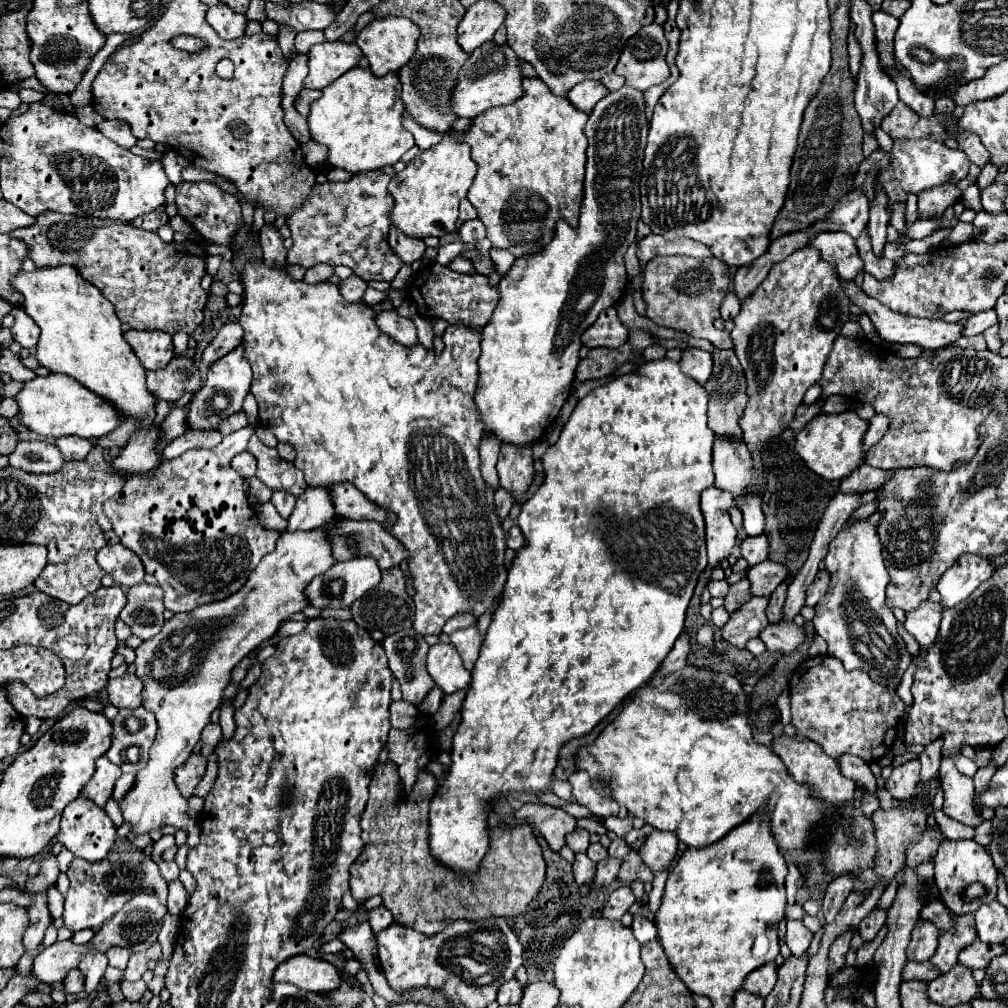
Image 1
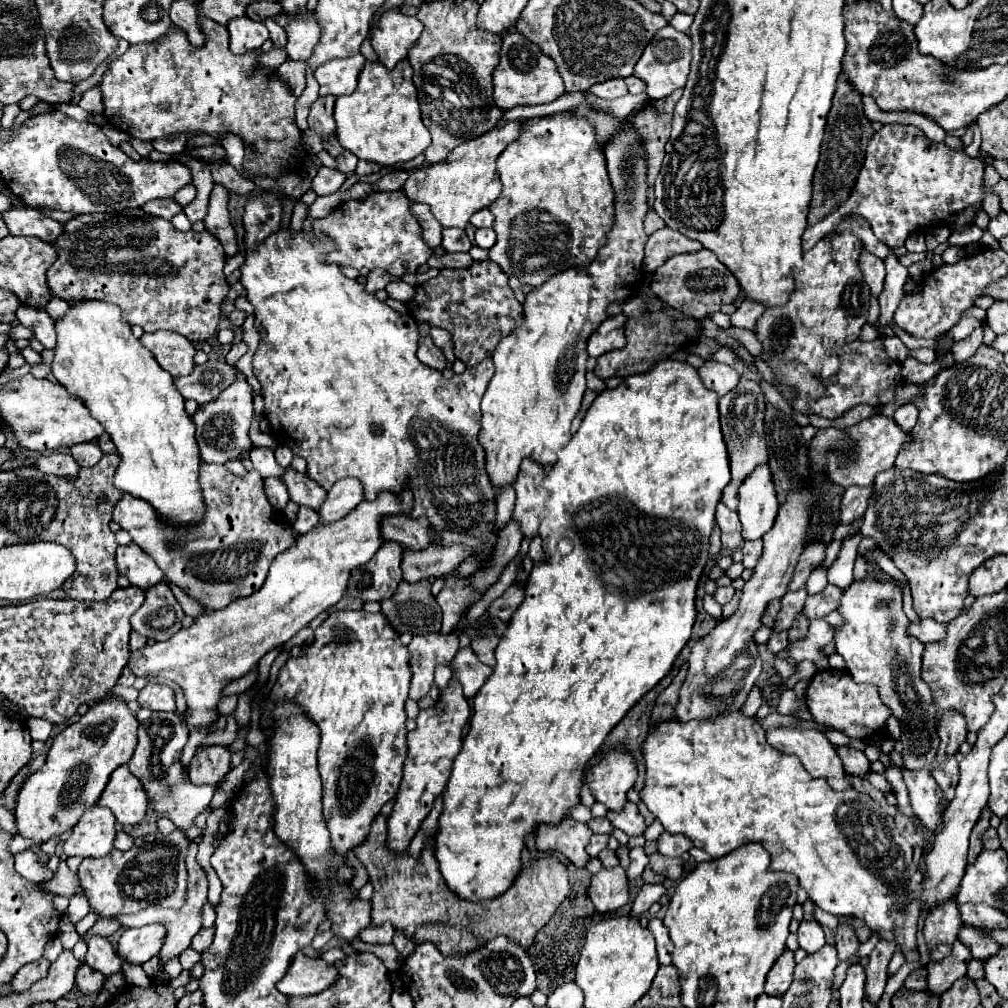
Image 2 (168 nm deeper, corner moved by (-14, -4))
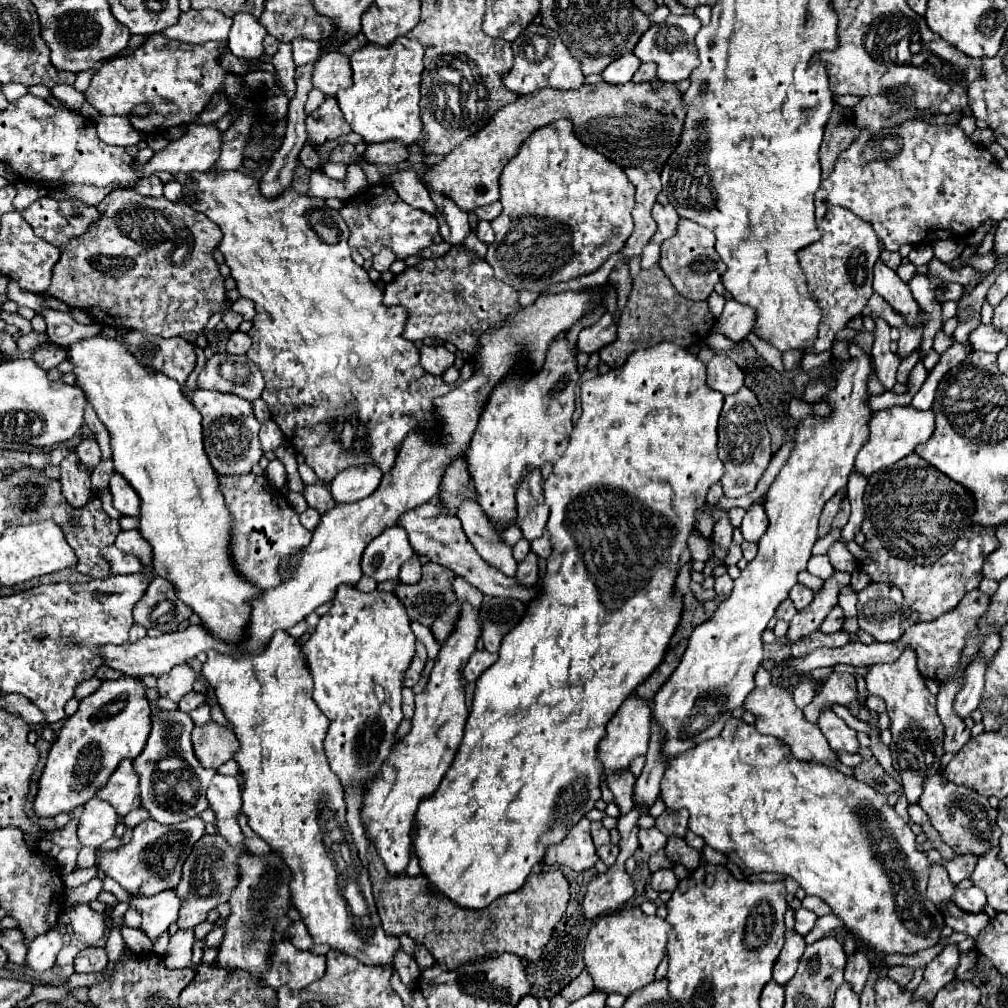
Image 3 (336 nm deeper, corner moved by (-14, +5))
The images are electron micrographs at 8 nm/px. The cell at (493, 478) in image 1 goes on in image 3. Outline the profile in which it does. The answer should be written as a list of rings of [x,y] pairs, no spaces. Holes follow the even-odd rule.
[[[414,553],[400,569],[400,581],[402,583],[416,583],[420,579],[422,573],[422,565],[420,565],[420,557]]]

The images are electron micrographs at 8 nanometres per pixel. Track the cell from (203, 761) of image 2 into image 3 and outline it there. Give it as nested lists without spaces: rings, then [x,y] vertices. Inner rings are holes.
[[[214,721],[192,731],[192,745],[196,759],[206,769],[218,769],[220,765],[230,761],[240,749],[234,731],[230,727],[216,725]]]

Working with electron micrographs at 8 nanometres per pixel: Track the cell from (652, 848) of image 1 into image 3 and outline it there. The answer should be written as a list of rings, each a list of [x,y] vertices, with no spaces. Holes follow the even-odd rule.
[[[664,811],[664,813],[656,819],[656,827],[658,827],[666,837],[672,837],[672,835],[684,837],[686,831],[688,831],[688,815],[686,815],[686,811],[678,811],[678,815],[670,815],[668,811]]]

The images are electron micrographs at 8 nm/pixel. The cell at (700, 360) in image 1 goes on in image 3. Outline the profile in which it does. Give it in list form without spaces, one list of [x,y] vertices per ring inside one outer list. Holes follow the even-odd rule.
[[[716,353],[706,367],[708,367],[708,385],[724,395],[736,393],[744,385],[742,369],[726,355]]]

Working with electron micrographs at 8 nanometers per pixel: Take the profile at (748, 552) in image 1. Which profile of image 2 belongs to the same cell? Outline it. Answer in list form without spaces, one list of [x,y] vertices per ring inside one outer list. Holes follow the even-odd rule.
[[[754,540],[754,542],[744,542],[742,546],[742,552],[744,552],[744,568],[754,568],[756,562],[760,560],[762,556],[762,540]]]

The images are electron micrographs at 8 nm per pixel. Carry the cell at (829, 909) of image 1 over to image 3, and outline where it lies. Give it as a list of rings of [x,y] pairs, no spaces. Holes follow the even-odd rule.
[[[854,951],[852,955],[848,955],[844,979],[852,983],[852,989],[856,993],[862,991],[862,983],[866,983],[868,973],[870,973],[870,961],[868,961],[864,951]]]

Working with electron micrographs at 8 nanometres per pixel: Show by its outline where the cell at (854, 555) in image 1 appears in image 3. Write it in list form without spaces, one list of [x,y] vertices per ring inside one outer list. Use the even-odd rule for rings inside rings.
[[[908,645],[906,651],[892,663],[886,665],[868,665],[866,667],[866,689],[870,695],[878,695],[884,699],[890,717],[892,731],[892,759],[894,769],[900,771],[902,787],[908,803],[918,803],[922,793],[922,779],[934,773],[940,773],[942,751],[942,723],[936,711],[936,697],[928,691],[926,679],[920,675],[916,667],[916,653]]]

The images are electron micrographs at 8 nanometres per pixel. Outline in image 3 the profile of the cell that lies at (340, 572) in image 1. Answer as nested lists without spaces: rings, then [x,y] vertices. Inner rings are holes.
[[[400,525],[388,527],[378,535],[362,555],[362,573],[372,577],[376,583],[398,579],[398,571],[406,559],[414,555],[414,549],[408,541],[406,531]]]

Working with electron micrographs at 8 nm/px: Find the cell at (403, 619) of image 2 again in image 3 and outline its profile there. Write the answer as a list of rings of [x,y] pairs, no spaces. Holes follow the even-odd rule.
[[[426,563],[422,579],[414,585],[398,583],[394,595],[404,603],[410,621],[418,621],[430,627],[436,617],[442,615],[454,601],[452,581],[454,571],[438,563]]]

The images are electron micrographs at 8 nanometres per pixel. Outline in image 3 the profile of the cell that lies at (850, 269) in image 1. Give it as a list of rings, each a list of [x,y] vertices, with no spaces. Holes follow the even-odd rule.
[[[878,259],[874,265],[874,291],[884,297],[896,311],[902,311],[908,319],[918,315],[918,303],[914,301],[908,285],[882,259]]]

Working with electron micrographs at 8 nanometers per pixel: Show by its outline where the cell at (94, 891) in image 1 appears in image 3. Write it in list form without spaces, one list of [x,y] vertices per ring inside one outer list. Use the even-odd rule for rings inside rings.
[[[200,817],[186,819],[176,825],[160,825],[154,819],[148,819],[134,827],[130,843],[114,851],[98,851],[96,867],[104,871],[106,877],[112,877],[134,897],[152,897],[158,891],[176,889],[182,875],[182,863],[192,851],[194,843],[204,835],[204,821]]]

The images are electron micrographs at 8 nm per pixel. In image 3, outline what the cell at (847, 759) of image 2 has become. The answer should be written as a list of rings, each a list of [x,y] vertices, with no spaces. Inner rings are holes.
[[[834,711],[822,713],[822,719],[818,719],[818,727],[836,753],[858,753],[860,745],[856,739],[856,731],[850,729]]]

